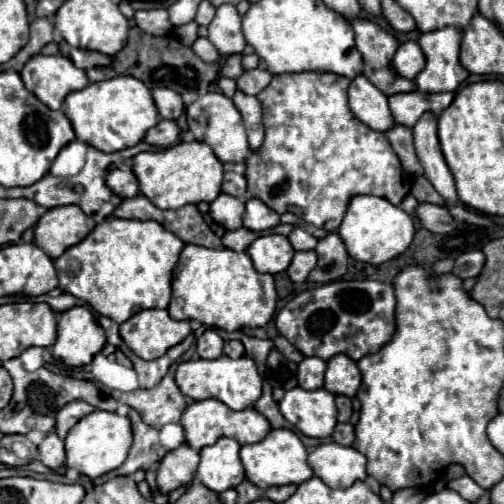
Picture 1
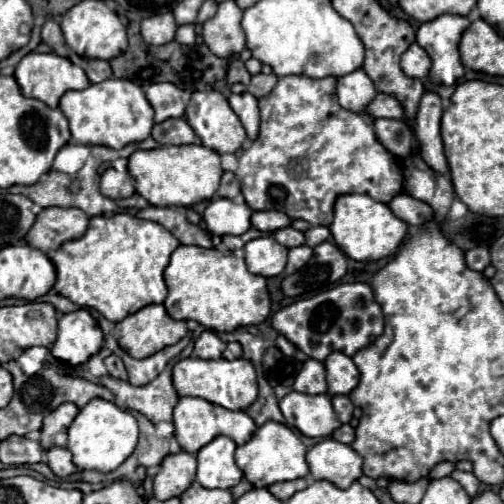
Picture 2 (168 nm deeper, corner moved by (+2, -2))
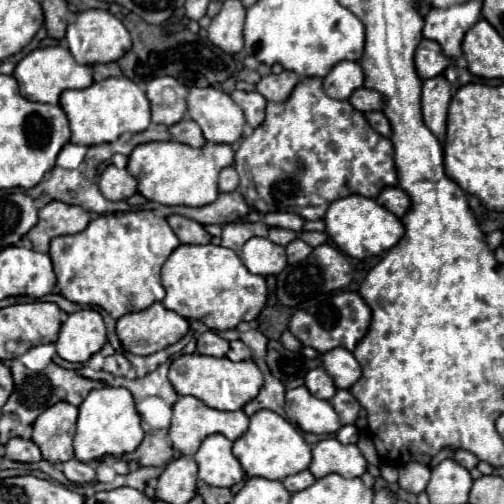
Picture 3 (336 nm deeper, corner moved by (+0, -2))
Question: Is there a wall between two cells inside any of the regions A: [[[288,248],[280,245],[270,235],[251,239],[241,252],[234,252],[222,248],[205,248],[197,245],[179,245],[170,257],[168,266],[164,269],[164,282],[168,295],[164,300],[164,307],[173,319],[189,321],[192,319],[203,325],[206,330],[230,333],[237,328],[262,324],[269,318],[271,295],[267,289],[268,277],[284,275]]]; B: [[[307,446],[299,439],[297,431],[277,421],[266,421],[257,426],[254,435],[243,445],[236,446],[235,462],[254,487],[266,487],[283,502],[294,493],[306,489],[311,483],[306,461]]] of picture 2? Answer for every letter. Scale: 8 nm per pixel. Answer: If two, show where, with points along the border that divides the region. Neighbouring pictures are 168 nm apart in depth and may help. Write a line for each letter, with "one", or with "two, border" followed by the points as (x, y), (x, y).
A: two, border (241, 251), (246, 267), (251, 272), (261, 274), (265, 278)
B: two, border (308, 477), (301, 476), (291, 480), (274, 482), (267, 487)

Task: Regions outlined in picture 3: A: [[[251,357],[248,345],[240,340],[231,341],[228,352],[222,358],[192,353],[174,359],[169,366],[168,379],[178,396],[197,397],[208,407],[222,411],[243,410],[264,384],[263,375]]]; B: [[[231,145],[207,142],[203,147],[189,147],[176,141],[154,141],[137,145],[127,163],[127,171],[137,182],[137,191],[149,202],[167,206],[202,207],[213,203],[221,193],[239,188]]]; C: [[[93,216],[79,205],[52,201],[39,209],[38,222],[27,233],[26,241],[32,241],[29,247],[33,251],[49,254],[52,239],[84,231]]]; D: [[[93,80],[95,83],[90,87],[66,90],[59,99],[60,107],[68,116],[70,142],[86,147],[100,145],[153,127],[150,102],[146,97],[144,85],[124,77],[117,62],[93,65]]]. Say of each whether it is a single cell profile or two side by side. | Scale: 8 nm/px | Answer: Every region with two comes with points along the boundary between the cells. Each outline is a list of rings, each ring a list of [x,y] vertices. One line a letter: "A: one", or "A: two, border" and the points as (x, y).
A: two, border (224, 356), (235, 361), (250, 360)
B: two, border (232, 166), (227, 166), (218, 175), (217, 188), (220, 191)
C: one
D: two, border (122, 76), (109, 76), (95, 82)

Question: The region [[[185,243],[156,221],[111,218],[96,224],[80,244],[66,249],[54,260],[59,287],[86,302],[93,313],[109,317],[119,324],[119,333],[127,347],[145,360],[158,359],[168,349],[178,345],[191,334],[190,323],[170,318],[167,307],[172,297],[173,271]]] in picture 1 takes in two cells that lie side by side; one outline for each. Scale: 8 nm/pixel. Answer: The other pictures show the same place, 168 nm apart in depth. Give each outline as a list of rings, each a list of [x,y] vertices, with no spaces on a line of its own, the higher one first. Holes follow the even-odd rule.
[[[111,218],[96,224],[80,244],[54,260],[59,287],[117,324],[144,309],[167,309],[173,271],[185,243],[156,221]]]
[[[144,309],[119,327],[126,346],[145,360],[162,357],[191,334],[190,323],[171,319],[167,309]]]

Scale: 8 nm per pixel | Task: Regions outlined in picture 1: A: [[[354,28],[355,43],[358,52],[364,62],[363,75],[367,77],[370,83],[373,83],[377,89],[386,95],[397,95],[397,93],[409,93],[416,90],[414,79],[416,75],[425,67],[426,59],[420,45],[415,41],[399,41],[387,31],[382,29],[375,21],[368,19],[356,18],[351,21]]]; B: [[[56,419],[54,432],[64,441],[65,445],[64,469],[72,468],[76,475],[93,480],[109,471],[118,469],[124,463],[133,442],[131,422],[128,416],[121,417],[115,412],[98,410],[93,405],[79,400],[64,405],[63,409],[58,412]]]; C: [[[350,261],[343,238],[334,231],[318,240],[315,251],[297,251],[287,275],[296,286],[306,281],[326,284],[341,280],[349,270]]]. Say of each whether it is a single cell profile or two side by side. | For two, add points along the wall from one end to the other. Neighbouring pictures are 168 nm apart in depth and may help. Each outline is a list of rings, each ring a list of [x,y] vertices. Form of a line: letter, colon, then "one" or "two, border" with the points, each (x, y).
A: two, border (400, 43), (391, 59), (392, 67), (401, 76), (413, 80)
B: two, border (96, 410), (86, 414), (65, 435), (63, 440)
C: two, border (315, 251), (317, 254), (316, 263), (307, 280)

